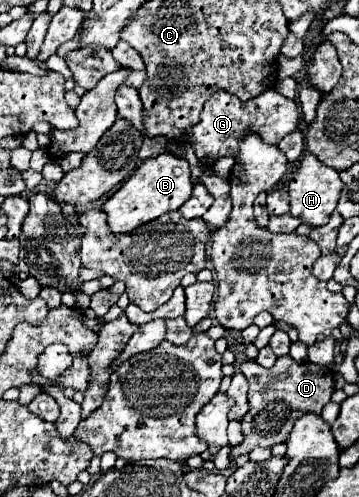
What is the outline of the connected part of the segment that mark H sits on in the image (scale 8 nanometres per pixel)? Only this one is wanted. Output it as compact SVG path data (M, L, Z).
M306 153L288 183L290 215L300 219L302 223L308 223L310 227L320 227L328 223L328 217L336 209L336 203L340 199L340 189L342 189L342 181L338 177L338 171L332 167L326 167L314 155Z

